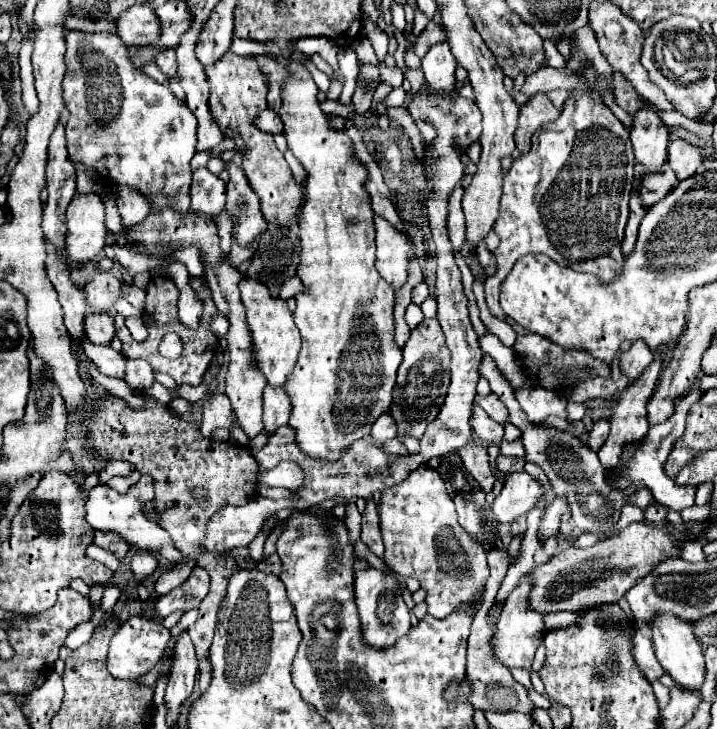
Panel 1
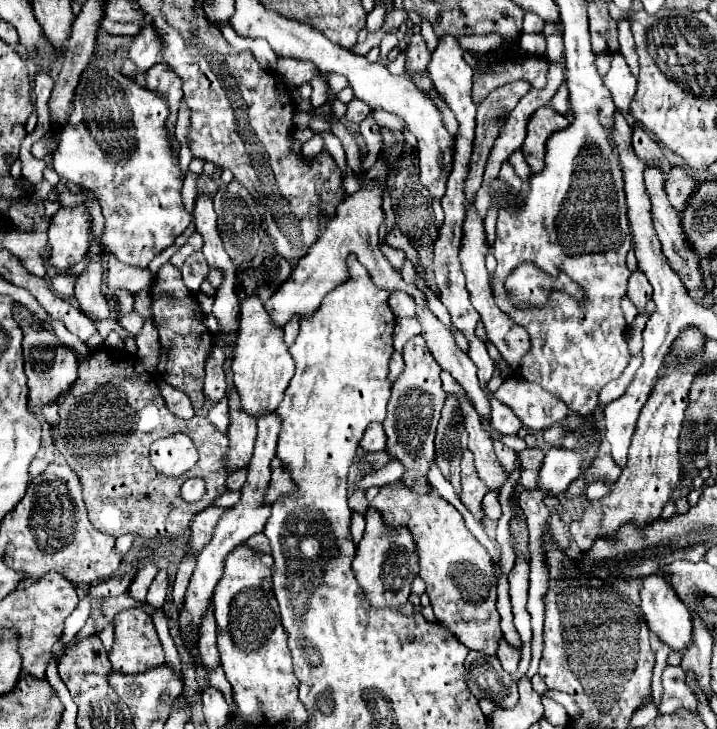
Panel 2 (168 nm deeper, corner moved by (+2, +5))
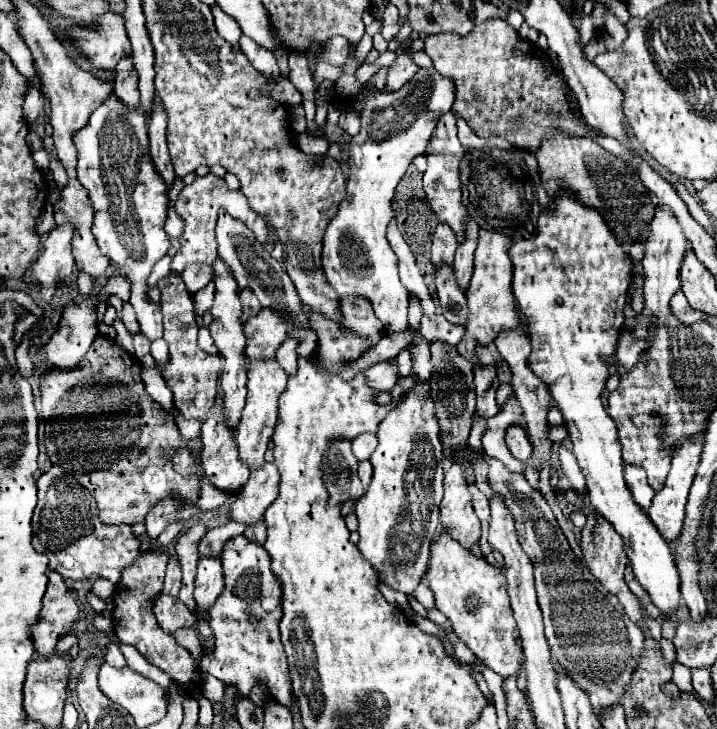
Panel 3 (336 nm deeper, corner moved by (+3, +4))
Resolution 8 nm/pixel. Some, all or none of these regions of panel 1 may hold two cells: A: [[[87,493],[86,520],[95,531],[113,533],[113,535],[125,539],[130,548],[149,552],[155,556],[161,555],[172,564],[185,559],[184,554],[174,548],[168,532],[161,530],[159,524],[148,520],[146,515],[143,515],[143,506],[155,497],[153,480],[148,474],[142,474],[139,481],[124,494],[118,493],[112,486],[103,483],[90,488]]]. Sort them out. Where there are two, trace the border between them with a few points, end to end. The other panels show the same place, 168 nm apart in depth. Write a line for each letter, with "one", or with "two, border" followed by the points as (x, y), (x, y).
A: one

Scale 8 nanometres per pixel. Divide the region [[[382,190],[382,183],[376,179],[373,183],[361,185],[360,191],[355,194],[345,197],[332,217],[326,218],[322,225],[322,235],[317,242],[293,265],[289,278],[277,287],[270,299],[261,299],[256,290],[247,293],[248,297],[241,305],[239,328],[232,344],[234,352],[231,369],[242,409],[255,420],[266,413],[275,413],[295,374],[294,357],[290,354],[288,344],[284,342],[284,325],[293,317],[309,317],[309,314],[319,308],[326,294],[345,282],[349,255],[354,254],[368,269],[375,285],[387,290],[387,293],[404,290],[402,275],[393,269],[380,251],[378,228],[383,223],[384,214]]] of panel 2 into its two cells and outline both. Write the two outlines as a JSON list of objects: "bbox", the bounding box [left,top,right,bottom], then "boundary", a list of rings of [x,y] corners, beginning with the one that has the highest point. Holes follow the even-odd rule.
[{"bbox":[264,180,404,327],"boundary":[[[379,180],[361,185],[360,191],[348,195],[337,206],[332,217],[326,218],[322,225],[322,235],[309,248],[307,253],[293,265],[293,270],[287,280],[277,287],[274,295],[264,300],[266,312],[275,325],[284,327],[293,317],[309,317],[321,305],[323,299],[338,284],[345,282],[348,276],[347,257],[354,254],[364,265],[375,285],[387,290],[387,293],[404,290],[402,275],[395,271],[385,255],[380,251],[379,229],[383,223],[382,193],[383,186]]]},{"bbox":[231,290,295,420],"boundary":[[[256,290],[247,293],[247,295],[248,297],[241,305],[239,328],[232,344],[234,352],[231,358],[231,369],[234,372],[234,387],[239,393],[243,411],[257,420],[257,418],[265,416],[266,413],[275,413],[277,410],[284,398],[286,387],[289,386],[290,380],[295,374],[295,362],[294,357],[290,354],[288,344],[284,342],[283,327],[277,326],[274,321],[271,321],[271,316],[264,309],[265,303],[261,299],[261,295]]]}]

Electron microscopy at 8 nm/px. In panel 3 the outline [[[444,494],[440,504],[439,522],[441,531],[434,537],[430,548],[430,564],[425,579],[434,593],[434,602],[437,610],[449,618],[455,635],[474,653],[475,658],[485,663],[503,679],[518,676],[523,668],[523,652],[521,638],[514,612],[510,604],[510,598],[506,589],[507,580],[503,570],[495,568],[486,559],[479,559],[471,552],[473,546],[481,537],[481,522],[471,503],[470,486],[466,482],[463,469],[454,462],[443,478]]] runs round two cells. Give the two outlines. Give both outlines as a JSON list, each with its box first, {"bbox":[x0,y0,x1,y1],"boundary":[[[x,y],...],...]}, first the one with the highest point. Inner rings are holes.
[{"bbox":[439,462,481,552],"boundary":[[[456,462],[447,469],[447,473],[444,472],[443,484],[444,494],[440,504],[439,515],[441,531],[449,532],[452,539],[460,543],[467,551],[472,552],[473,546],[477,545],[480,540],[479,537],[481,537],[481,522],[471,503],[470,486],[466,482],[465,473]]]},{"bbox":[425,531,523,679],"boundary":[[[439,531],[434,537],[430,548],[430,564],[425,579],[434,593],[434,602],[437,610],[449,618],[455,635],[474,653],[475,658],[485,663],[503,679],[518,676],[523,668],[523,652],[521,638],[514,612],[510,604],[510,598],[506,589],[507,580],[503,570],[495,568],[486,559],[479,559],[460,543],[452,539],[449,532]]]}]

